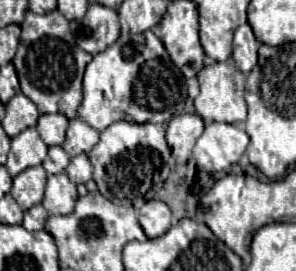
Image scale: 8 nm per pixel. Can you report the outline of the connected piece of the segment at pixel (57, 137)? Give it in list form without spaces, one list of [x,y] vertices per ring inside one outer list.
[[[51,113],[51,115],[41,115],[39,117],[37,131],[43,137],[45,145],[63,145],[67,125],[69,125],[69,119],[65,115]]]

